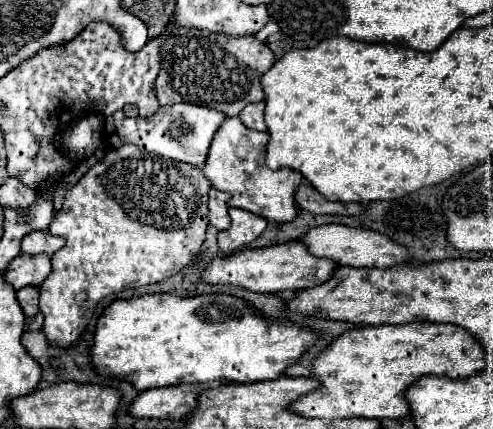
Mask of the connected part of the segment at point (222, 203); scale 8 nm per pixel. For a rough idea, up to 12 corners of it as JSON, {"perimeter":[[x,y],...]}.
{"perimeter":[[210,190],[210,224],[228,230],[228,192]]}

